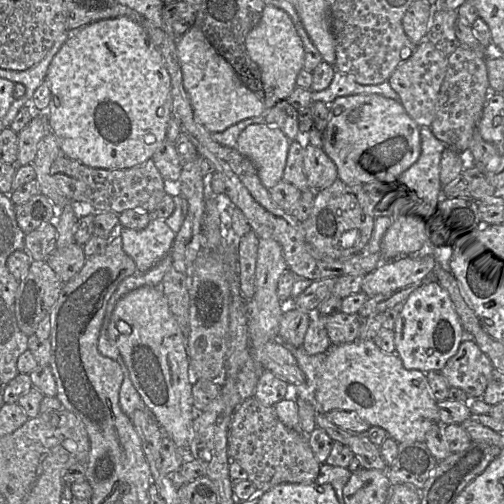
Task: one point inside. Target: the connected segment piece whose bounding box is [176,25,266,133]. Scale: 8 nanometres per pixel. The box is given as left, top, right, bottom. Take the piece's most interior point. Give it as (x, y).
(219, 99)

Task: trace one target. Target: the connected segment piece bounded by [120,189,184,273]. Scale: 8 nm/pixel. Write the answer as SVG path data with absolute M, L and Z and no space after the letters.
M174 189L167 192L173 196L175 209L166 220L152 215L149 224L142 230L121 228L123 250L134 260L140 273L150 270L171 251L176 233L183 224L181 194Z

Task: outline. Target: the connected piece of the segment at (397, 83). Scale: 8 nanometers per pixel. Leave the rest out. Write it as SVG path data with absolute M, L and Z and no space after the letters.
M423 40L414 53L392 73L388 82L398 94L406 113L419 127L430 127L436 113L439 91L447 70L447 57Z

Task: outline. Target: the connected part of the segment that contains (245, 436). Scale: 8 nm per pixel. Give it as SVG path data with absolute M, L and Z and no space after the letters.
M252 396L242 402L234 412L228 436L228 456L230 461L237 460L241 464L247 471L248 479L261 492L281 483L309 484L317 479L321 464L311 449L308 436L303 432L286 427L278 418L273 406L263 405Z

